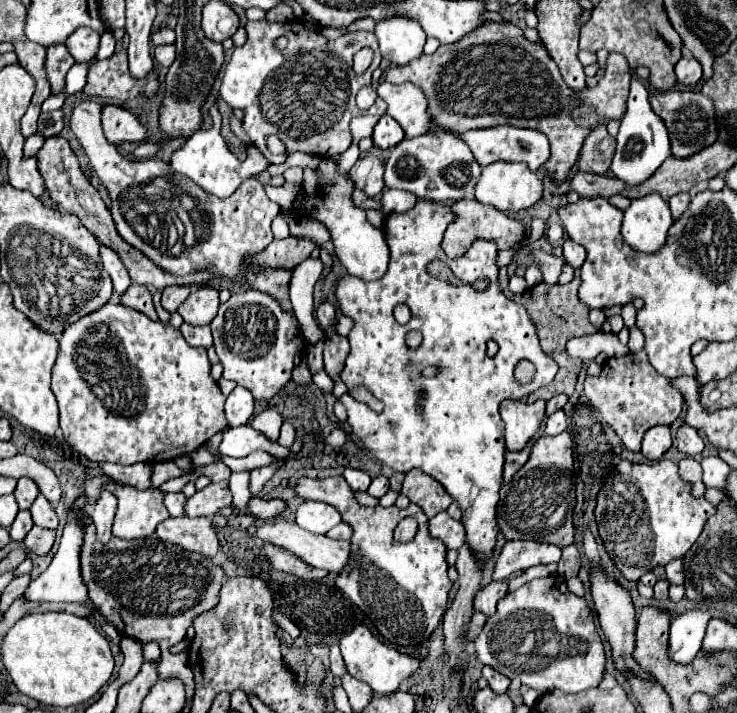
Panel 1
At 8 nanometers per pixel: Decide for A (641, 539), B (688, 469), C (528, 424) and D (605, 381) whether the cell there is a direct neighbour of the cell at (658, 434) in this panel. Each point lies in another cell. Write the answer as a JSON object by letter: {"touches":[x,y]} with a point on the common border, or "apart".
{"A":{"touches":[654,460]},"B":"apart","C":"apart","D":{"touches":[647,430]}}

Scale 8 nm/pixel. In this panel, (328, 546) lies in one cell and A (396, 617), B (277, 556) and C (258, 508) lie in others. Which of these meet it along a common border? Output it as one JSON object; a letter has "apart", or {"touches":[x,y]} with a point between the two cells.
{"A":{"touches":[348,558]},"B":{"touches":[297,556]},"C":{"touches":[274,517]}}

